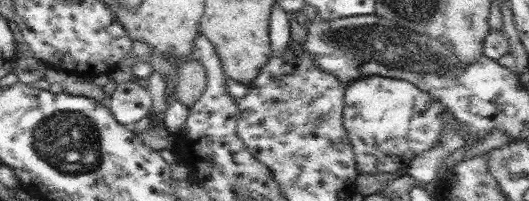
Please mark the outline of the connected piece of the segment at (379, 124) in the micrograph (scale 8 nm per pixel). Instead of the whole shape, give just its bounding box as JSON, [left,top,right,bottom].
[343,75,443,174]

